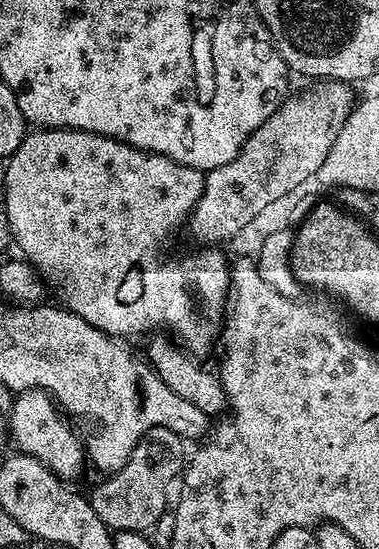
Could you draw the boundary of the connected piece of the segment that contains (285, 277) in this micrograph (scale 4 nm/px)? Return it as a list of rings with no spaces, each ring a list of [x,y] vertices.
[[[298,184],[297,187],[291,188],[286,195],[282,195],[276,199],[273,203],[270,203],[261,216],[251,220],[250,224],[244,226],[240,233],[233,240],[233,245],[239,254],[252,254],[259,249],[262,250],[263,254],[258,257],[257,263],[260,268],[260,275],[263,280],[266,280],[267,284],[271,284],[284,299],[291,300],[292,302],[304,301],[306,297],[306,289],[301,285],[291,270],[289,264],[289,256],[283,254],[283,256],[272,256],[270,252],[271,248],[269,245],[264,244],[265,240],[271,236],[279,236],[286,231],[292,233],[297,226],[304,220],[306,215],[318,202],[319,196],[313,192],[307,192],[305,186]]]

